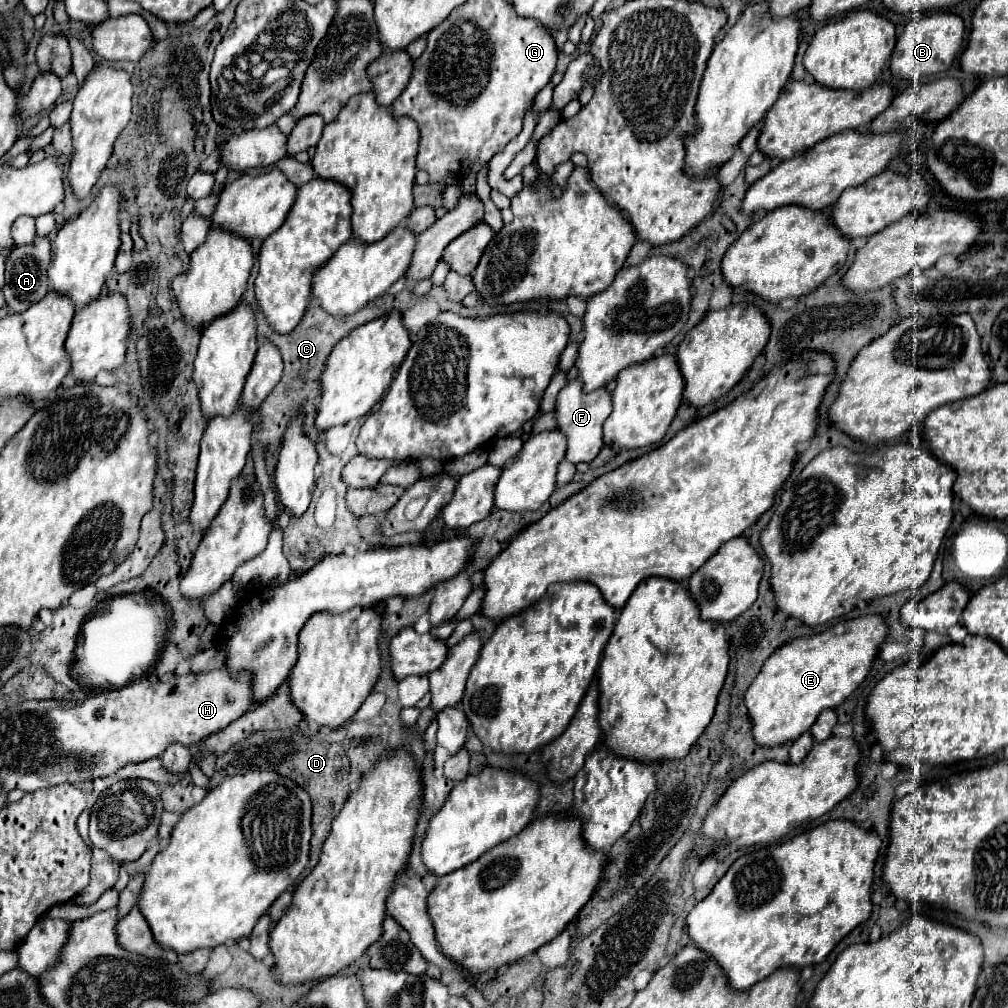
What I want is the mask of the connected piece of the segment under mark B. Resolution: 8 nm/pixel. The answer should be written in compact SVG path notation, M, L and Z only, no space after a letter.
M935 11L935 13L927 13L919 21L909 22L898 37L893 57L891 57L893 75L909 81L915 81L918 77L921 82L922 78L933 75L933 73L947 71L957 51L963 45L963 35L965 35L965 23L955 13Z

